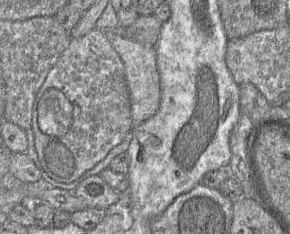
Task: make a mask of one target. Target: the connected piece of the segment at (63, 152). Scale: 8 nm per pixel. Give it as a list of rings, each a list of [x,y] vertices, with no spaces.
[[[95,27],[86,35],[80,38],[71,38],[68,47],[61,54],[56,64],[49,71],[43,85],[40,87],[34,101],[32,113],[32,131],[34,137],[35,149],[46,174],[57,182],[69,183],[86,171],[92,169],[97,163],[103,160],[110,150],[120,144],[125,137],[133,130],[133,122],[130,110],[129,92],[125,80],[124,64],[120,56],[113,48],[103,31]]]

